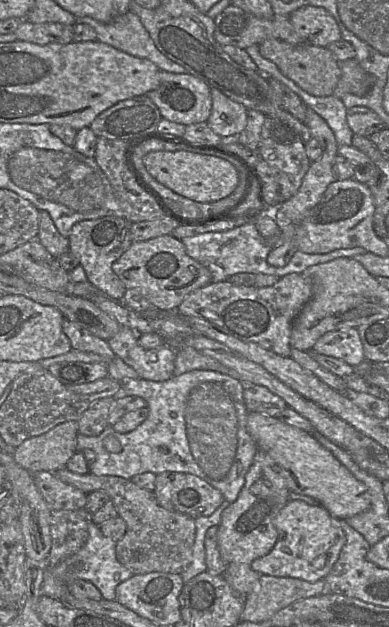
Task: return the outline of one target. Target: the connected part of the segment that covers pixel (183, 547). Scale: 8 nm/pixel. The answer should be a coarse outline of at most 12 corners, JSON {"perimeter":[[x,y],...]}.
{"perimeter":[[53,473],[86,494],[103,491],[126,523],[116,557],[133,574],[181,575],[192,517],[118,476]]}

